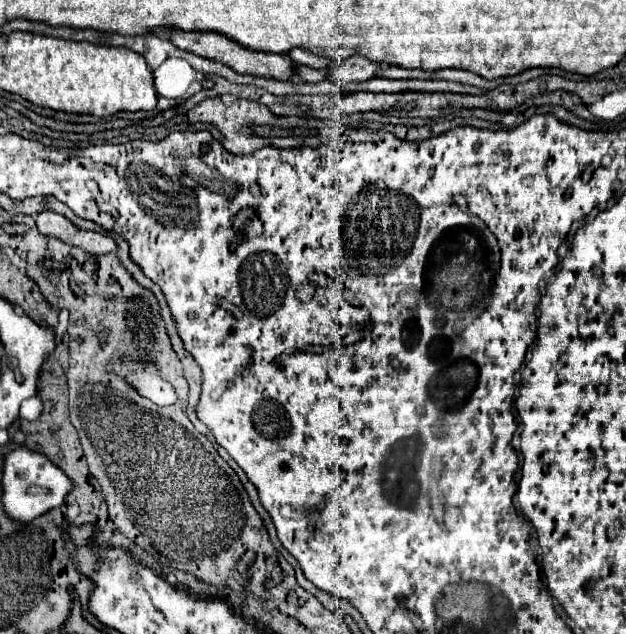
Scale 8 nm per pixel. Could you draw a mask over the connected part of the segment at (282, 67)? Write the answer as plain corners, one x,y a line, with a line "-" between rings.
171,27
171,37
169,37
177,47
195,53
199,57
207,57
219,63
229,65
231,69
235,69
237,73
245,73
245,75
259,75
259,77
293,77
293,61
285,55
277,55
277,53
261,53
261,51
251,51
251,49
243,49
243,45
239,45
237,41
233,41
231,37
223,37
219,33
211,33
211,31
183,31
183,29
173,29

